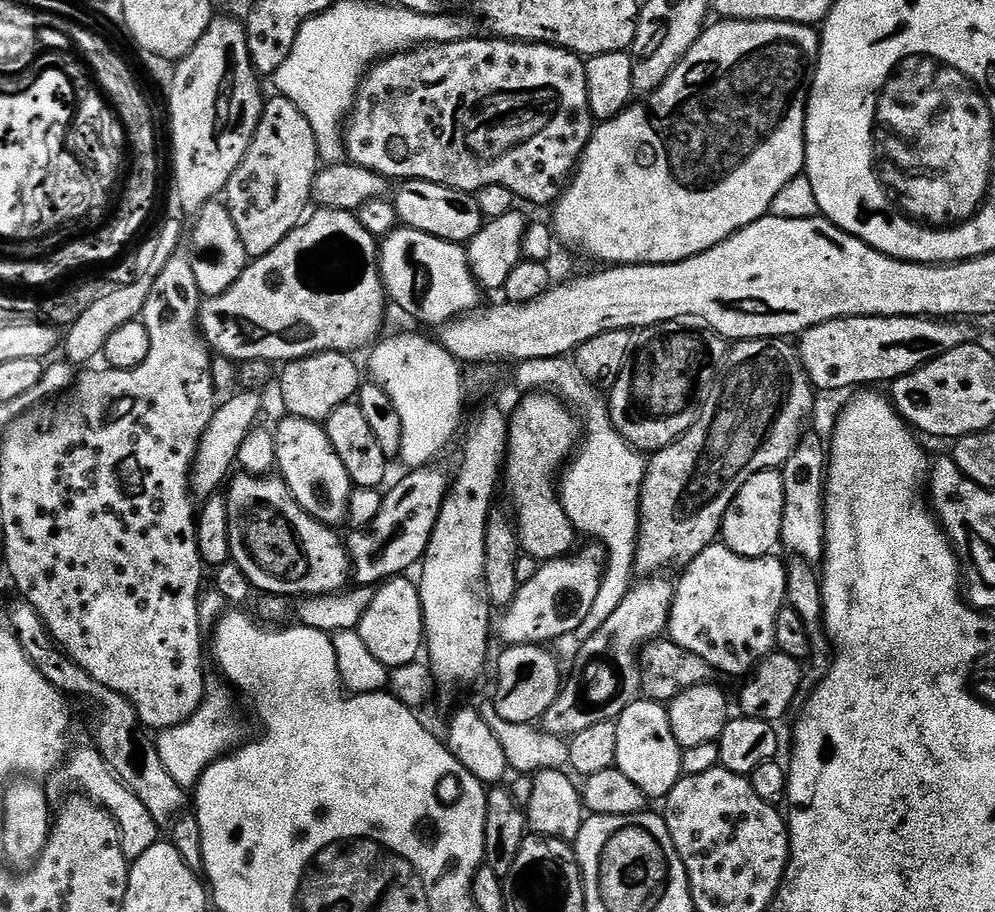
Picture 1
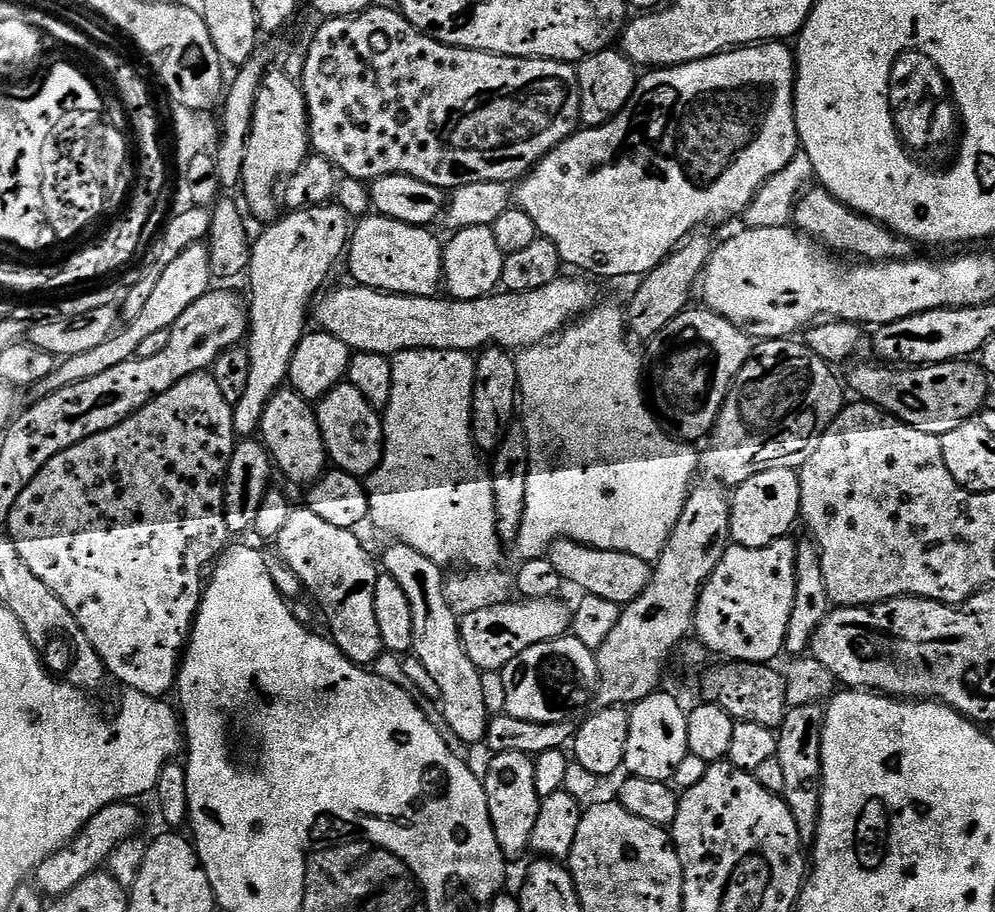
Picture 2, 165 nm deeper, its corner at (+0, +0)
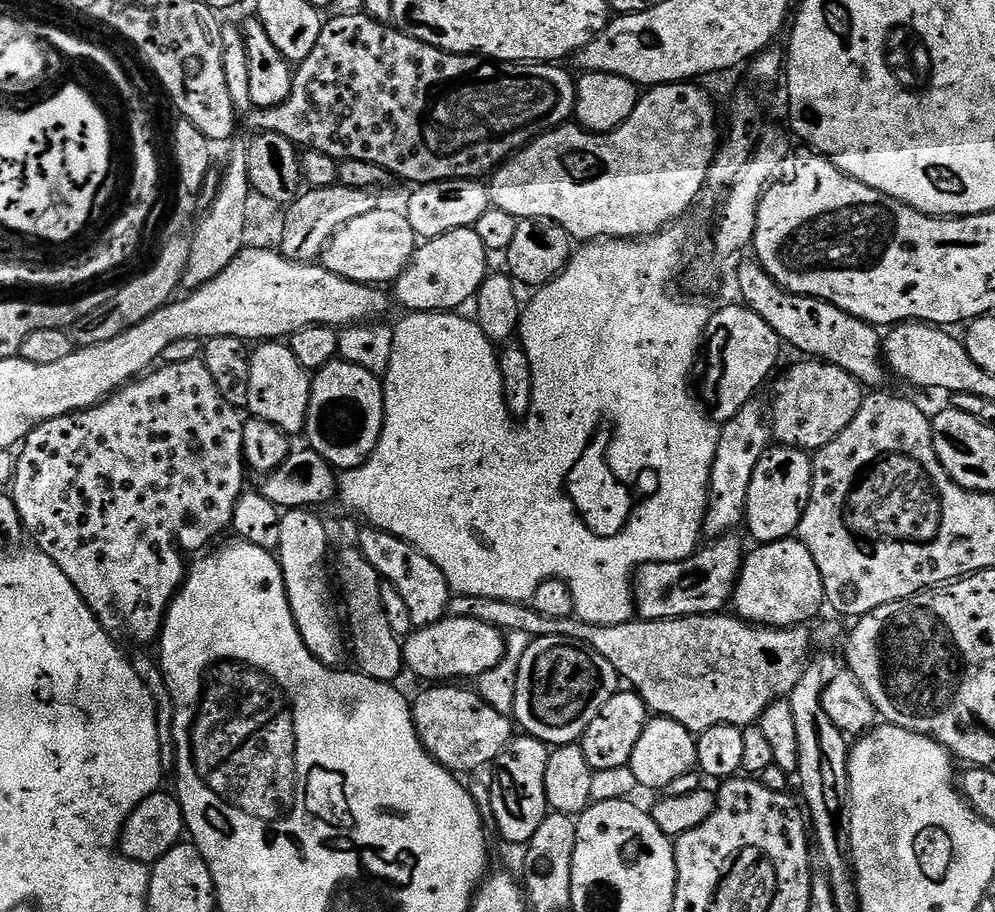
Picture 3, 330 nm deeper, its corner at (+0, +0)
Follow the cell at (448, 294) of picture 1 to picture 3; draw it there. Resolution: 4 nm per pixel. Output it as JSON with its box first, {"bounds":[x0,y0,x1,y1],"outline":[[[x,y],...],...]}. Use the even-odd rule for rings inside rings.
{"bounds":[322,206,418,286],"outline":[[[381,206],[370,214],[362,214],[343,224],[324,248],[322,264],[347,280],[388,286],[408,267],[417,247],[418,237],[414,234],[414,226],[410,226],[407,215],[403,211],[395,212],[392,208]]]}

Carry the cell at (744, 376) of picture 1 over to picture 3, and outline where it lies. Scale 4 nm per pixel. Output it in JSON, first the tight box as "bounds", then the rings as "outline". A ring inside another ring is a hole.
{"bounds":[770,358,866,450],"outline":[[[815,358],[803,362],[794,365],[776,384],[776,397],[770,400],[772,434],[777,445],[819,450],[854,422],[866,392],[859,380],[838,366]]]}

